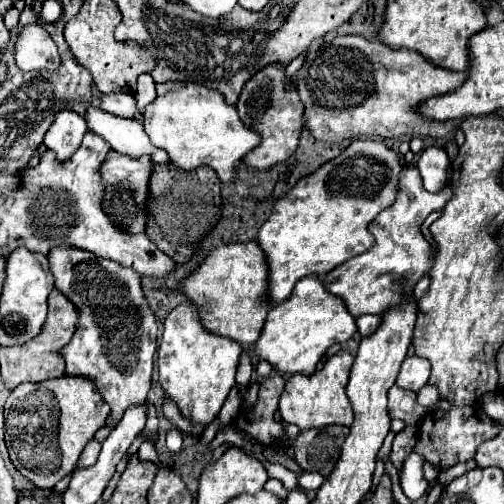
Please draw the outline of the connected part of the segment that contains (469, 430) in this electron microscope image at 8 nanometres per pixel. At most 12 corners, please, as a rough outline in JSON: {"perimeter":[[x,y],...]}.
{"perimeter":[[479,405],[433,409],[415,451],[439,469],[495,437]]}

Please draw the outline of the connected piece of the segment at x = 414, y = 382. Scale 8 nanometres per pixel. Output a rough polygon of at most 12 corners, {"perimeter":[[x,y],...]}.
{"perimeter":[[407,355],[395,385],[419,391],[429,381],[429,363]]}

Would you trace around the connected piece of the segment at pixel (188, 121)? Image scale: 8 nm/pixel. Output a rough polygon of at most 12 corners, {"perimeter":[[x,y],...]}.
{"perimeter":[[157,85],[143,113],[179,169],[227,185],[261,141],[219,91]]}

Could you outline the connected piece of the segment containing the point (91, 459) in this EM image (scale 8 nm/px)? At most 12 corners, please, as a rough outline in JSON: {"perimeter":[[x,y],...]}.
{"perimeter":[[89,441],[79,457],[79,467],[95,463],[101,443]]}

